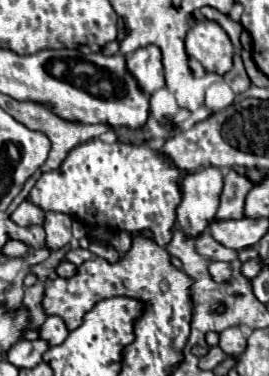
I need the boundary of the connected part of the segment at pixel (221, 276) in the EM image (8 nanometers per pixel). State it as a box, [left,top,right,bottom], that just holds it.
[209,261,231,283]

